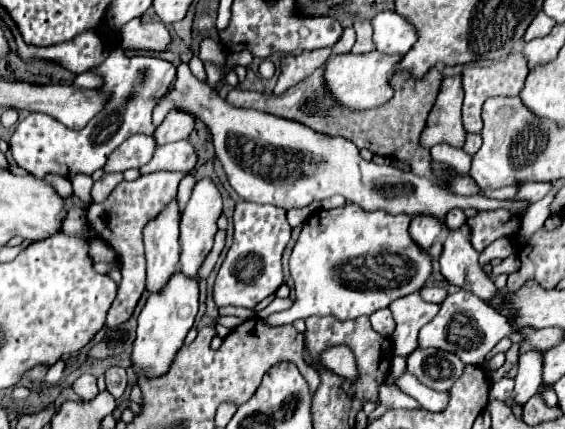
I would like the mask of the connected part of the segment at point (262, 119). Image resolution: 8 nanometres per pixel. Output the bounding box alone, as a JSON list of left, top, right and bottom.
[152,62,530,220]

